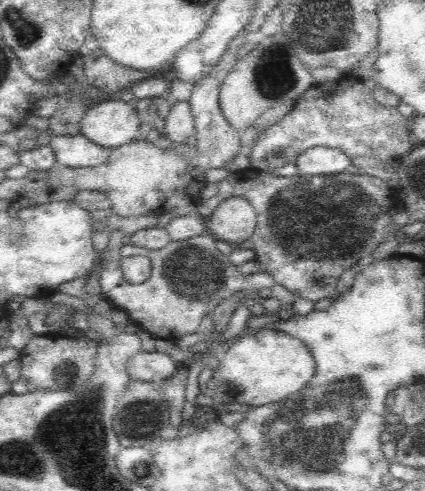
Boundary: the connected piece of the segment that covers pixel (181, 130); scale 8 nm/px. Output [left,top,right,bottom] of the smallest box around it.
[162,101,195,145]

